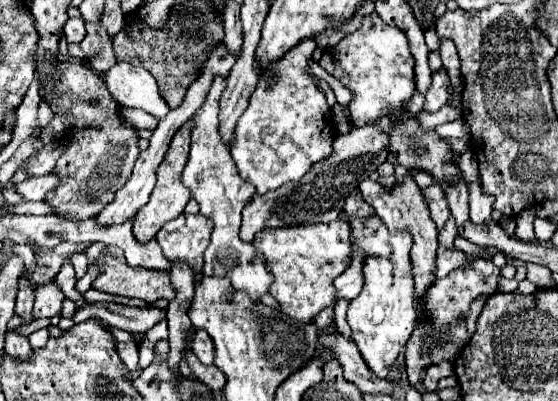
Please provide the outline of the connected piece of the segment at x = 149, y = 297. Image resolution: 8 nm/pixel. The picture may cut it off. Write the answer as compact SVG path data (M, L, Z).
M107 246L107 248L101 252L97 264L99 264L99 276L95 278L93 288L101 290L101 292L109 292L109 294L117 294L117 296L127 296L127 298L141 298L141 300L145 300L147 304L153 304L153 302L159 300L159 298L173 300L173 298L177 296L175 288L171 286L169 272L129 266L129 264L125 262L125 256L123 256L121 248L117 248L117 246Z

